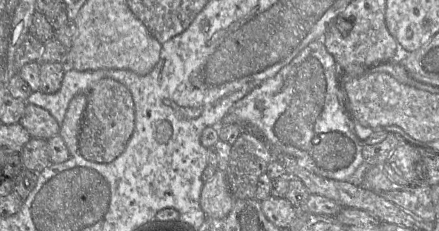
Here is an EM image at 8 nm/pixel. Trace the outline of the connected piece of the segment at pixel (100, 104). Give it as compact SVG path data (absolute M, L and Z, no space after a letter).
M102 78L87 91L87 106L79 133L78 153L95 163L110 163L125 150L135 128L135 107L129 89L112 78Z

